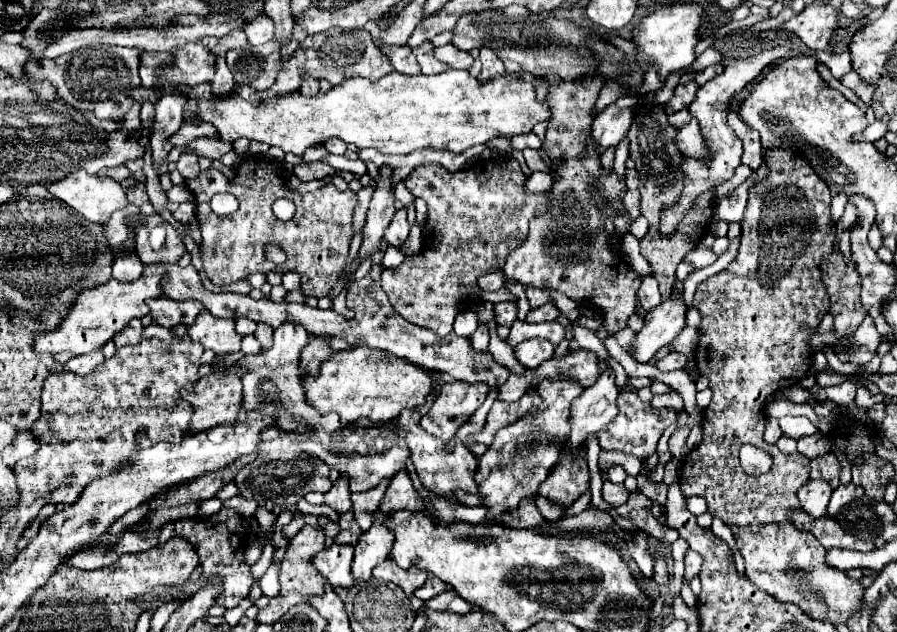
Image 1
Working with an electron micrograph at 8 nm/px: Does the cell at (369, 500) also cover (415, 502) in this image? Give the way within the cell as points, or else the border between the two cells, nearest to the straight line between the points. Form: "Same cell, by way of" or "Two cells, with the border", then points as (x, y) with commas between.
Two cells, with the border (377, 512), (378, 506), (381, 504), (386, 488), (388, 487), (389, 479)

